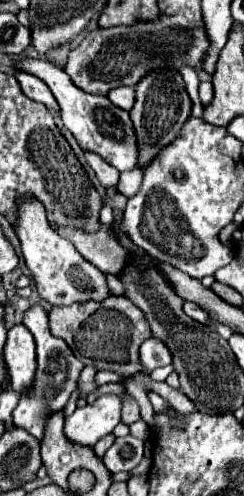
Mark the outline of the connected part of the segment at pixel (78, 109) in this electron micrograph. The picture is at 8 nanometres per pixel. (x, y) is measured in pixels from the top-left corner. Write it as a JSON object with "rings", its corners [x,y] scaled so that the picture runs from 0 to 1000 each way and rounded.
{"rings":[[[107,117],[66,129],[66,141],[123,145],[123,149],[156,153],[172,165],[189,165],[189,173],[205,177],[205,185],[221,190],[221,198],[246,214],[262,254],[295,266],[295,274],[311,278],[311,286],[328,290],[336,302],[402,310],[418,323],[434,323],[492,347],[557,339],[557,327],[566,327],[557,274],[549,274],[549,254],[533,250],[533,234],[516,222],[467,214],[434,194],[369,194],[369,190],[336,185],[328,177],[303,177],[303,169],[287,169],[287,157],[270,153],[270,145],[205,125]]]}

